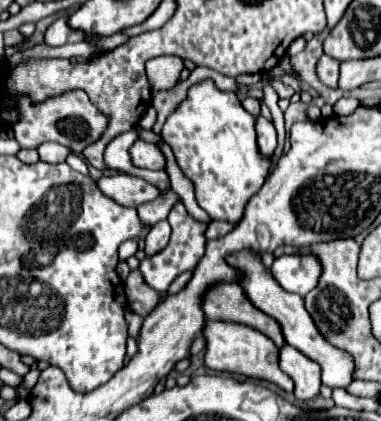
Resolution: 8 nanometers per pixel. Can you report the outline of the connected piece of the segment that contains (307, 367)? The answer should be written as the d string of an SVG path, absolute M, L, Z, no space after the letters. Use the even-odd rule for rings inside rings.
M292 346L280 348L280 368L294 380L294 396L300 402L308 402L320 396L320 366L306 358Z

